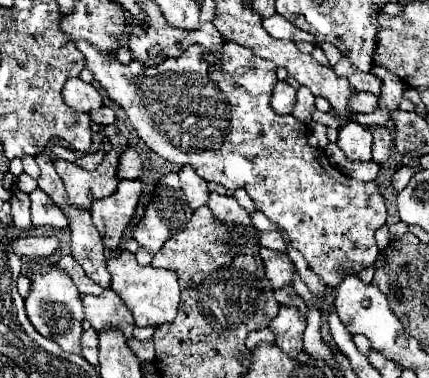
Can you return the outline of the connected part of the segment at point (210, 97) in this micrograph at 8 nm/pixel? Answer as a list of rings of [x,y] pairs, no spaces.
[[[80,40],[80,42],[76,42],[76,44],[78,44],[78,50],[86,56],[86,66],[92,70],[94,78],[102,84],[102,88],[108,92],[108,96],[110,96],[118,106],[122,106],[122,108],[126,110],[126,116],[128,116],[132,128],[136,130],[138,138],[140,138],[150,150],[154,150],[154,152],[160,154],[164,160],[174,162],[174,164],[178,164],[178,166],[192,164],[194,170],[196,170],[196,174],[198,174],[200,178],[204,178],[206,182],[220,184],[220,186],[224,186],[226,190],[244,188],[244,190],[248,192],[248,196],[254,200],[256,208],[258,208],[260,212],[264,212],[274,224],[278,224],[282,232],[288,234],[290,242],[292,242],[292,244],[304,254],[304,258],[310,262],[310,268],[314,268],[314,272],[316,272],[330,288],[338,282],[338,276],[342,276],[342,270],[344,270],[344,272],[354,272],[354,274],[358,274],[358,272],[362,272],[364,268],[368,268],[368,266],[374,264],[374,260],[376,260],[376,256],[378,256],[378,248],[376,248],[376,242],[374,242],[374,232],[376,232],[380,226],[386,224],[386,206],[384,206],[384,198],[382,198],[382,194],[380,194],[380,190],[378,190],[378,184],[376,184],[376,182],[358,182],[358,180],[354,180],[354,178],[350,178],[350,176],[346,176],[346,174],[334,170],[334,168],[330,166],[330,162],[326,160],[324,150],[314,148],[314,146],[308,144],[308,126],[306,126],[304,122],[296,120],[292,114],[290,114],[290,116],[278,116],[278,114],[270,108],[270,94],[272,94],[274,84],[278,82],[278,78],[276,78],[276,66],[274,66],[270,60],[256,58],[256,56],[250,52],[250,48],[246,48],[246,46],[240,46],[240,44],[234,44],[234,42],[224,42],[224,46],[222,46],[222,70],[204,60],[204,56],[206,56],[210,50],[206,50],[206,48],[202,48],[202,46],[198,46],[198,44],[186,48],[180,58],[164,60],[160,66],[144,66],[144,64],[138,64],[136,60],[132,60],[128,66],[122,66],[116,56],[102,56],[96,48],[90,48],[90,44],[86,44],[84,40]]]

